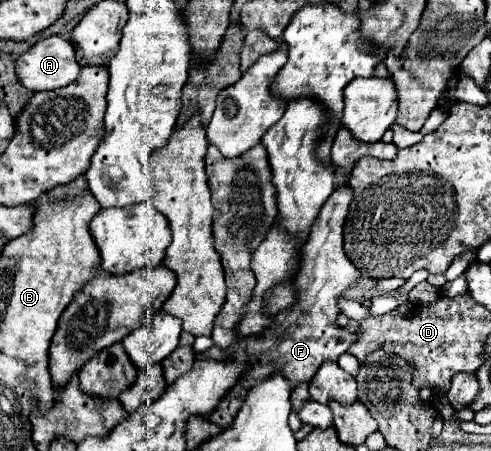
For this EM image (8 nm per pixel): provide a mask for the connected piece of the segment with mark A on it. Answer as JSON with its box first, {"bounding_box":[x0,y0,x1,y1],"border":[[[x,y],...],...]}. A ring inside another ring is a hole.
{"bounding_box":[16,36,80,92],"border":[[[50,36],[50,38],[36,42],[32,48],[28,48],[16,60],[16,76],[18,76],[20,84],[34,92],[64,88],[78,78],[78,72],[80,72],[80,64],[76,64],[72,42],[68,42],[62,36]]]}

